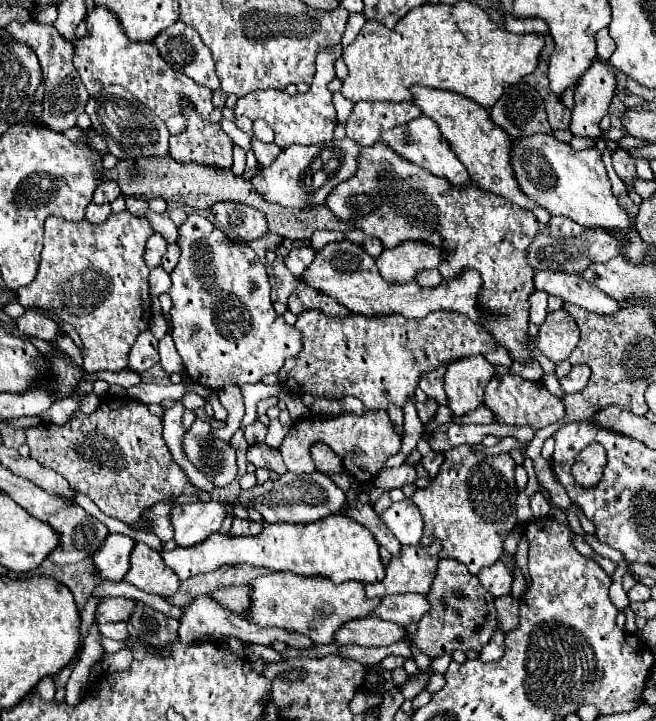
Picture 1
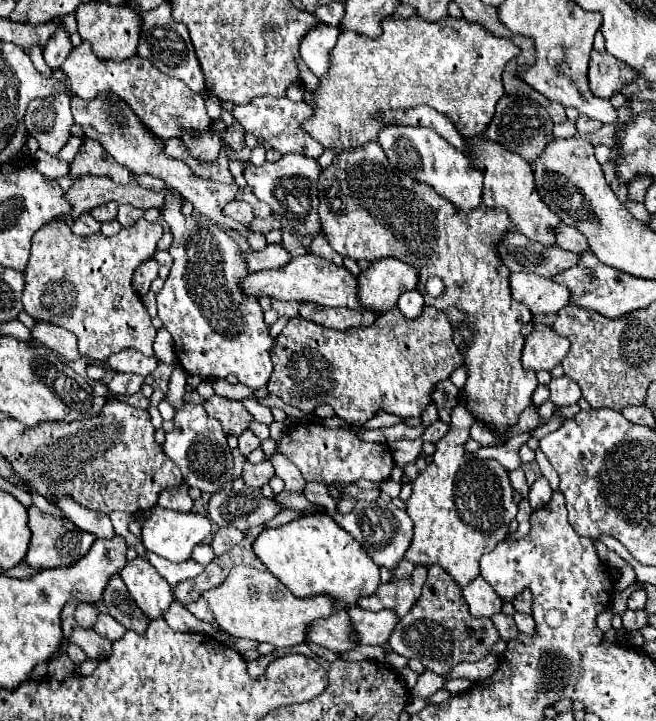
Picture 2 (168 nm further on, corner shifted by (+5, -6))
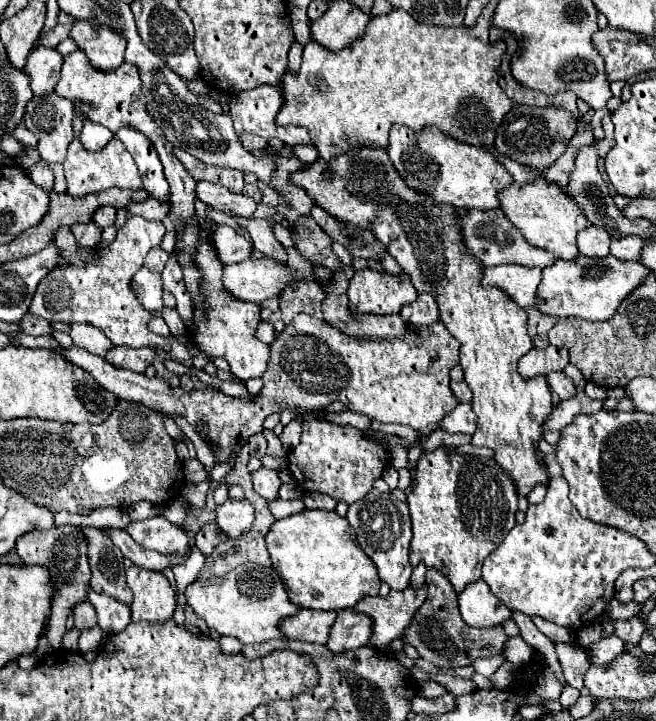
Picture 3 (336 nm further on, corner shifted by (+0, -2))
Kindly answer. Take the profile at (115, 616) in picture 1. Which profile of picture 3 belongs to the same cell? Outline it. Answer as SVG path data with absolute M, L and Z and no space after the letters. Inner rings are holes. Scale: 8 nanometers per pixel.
M88 600L76 604L74 608L74 626L80 630L88 630L96 626L96 612Z

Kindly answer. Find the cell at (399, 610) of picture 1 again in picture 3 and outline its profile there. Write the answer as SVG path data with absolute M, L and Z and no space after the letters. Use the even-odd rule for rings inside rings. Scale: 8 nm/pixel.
M353 609L337 611L336 622L332 626L328 648L332 652L356 650L366 646L372 638L372 618L365 614L354 612Z

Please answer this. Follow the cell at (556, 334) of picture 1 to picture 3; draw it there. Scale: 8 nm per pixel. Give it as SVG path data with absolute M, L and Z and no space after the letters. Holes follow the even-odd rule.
M532 348L526 356L520 358L518 362L518 372L524 378L534 378L534 376L546 376L554 370L564 370L568 364L568 350L566 348Z

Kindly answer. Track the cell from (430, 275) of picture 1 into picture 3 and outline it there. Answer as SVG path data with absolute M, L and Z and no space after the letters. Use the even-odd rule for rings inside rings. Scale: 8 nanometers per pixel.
M420 292L418 298L410 304L404 304L400 310L400 316L404 322L414 326L426 326L438 320L438 306L432 294Z

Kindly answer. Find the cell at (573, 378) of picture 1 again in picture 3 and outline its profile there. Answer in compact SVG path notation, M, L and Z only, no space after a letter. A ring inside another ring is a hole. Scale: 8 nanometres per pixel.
M552 372L546 376L550 388L562 398L562 400L568 400L568 398L574 398L576 396L576 386L574 382L564 374L564 372Z

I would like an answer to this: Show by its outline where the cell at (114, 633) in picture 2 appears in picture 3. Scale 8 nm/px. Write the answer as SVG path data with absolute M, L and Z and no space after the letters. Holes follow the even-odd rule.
M94 590L88 592L88 600L90 604L96 608L98 614L98 626L106 632L106 634L118 634L122 632L130 622L130 608L110 596L98 594Z

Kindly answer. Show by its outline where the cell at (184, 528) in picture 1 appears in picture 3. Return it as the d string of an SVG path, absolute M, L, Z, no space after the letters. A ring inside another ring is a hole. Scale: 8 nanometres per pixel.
M164 516L132 522L126 528L126 532L144 548L156 550L164 556L178 554L182 558L188 558L190 554L190 538L188 538L186 528L172 524Z

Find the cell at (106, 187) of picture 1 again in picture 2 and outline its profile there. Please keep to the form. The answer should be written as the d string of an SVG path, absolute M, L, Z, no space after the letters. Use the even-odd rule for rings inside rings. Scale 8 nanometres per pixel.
M109 202L109 204L103 204L95 210L91 210L91 216L97 220L97 222L109 222L109 220L115 220L117 218L117 204L115 202Z

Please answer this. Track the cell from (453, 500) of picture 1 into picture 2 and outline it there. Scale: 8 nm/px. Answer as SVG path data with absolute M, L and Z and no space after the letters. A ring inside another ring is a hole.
M461 396L461 402L451 412L451 430L435 444L433 460L413 480L413 494L405 502L407 514L413 520L413 540L409 550L405 552L405 560L419 566L439 564L461 588L471 584L479 576L479 558L485 552L491 552L509 534L509 522L517 514L517 504L513 500L513 488L509 484L507 470L499 462L479 460L463 448L469 438L469 428L475 422L465 404L467 400L465 396Z

